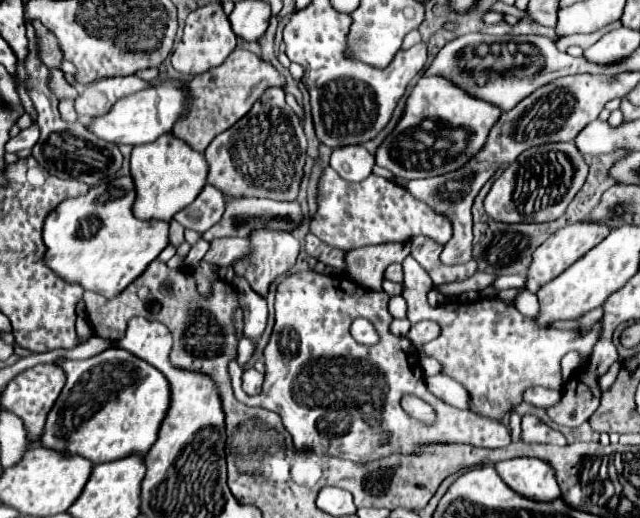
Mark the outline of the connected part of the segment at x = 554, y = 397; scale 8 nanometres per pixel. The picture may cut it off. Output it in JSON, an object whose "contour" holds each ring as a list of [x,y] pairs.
{"contour":[[[541,386],[533,387],[524,394],[524,402],[530,402],[540,408],[550,408],[560,402],[561,390],[552,390]]]}

